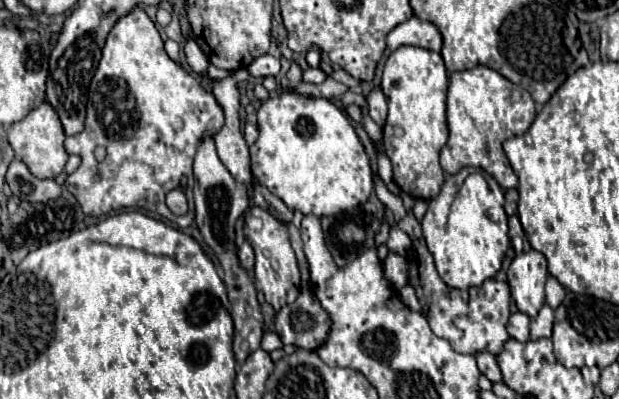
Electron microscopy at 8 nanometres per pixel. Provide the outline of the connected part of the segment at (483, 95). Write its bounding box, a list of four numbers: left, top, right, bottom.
[440,66,537,190]

